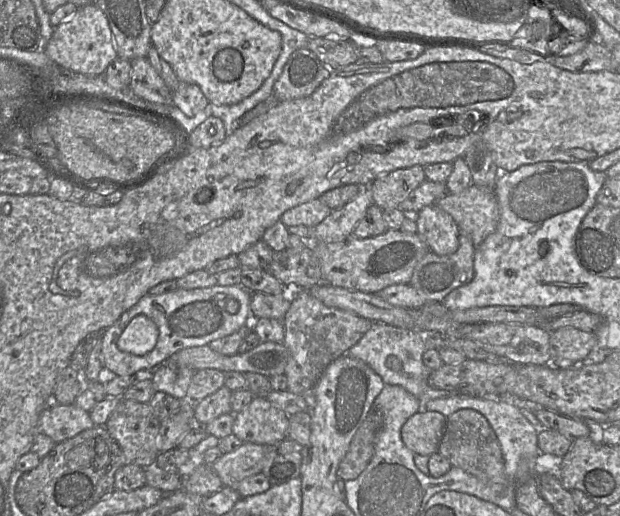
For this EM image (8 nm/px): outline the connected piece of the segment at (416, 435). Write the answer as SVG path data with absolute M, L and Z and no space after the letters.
M438 411L417 412L402 425L402 441L414 454L430 456L438 452L446 421Z

